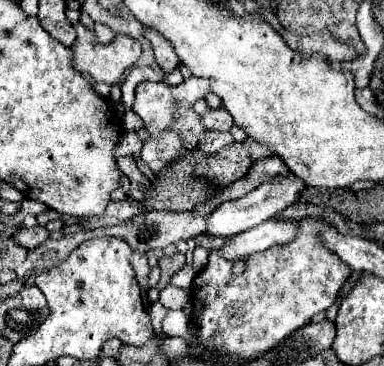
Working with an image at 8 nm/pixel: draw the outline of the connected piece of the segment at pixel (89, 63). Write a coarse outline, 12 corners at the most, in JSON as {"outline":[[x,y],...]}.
{"outline":[[73,27],[73,67],[113,85],[141,55],[139,41],[117,35],[101,45]]}

